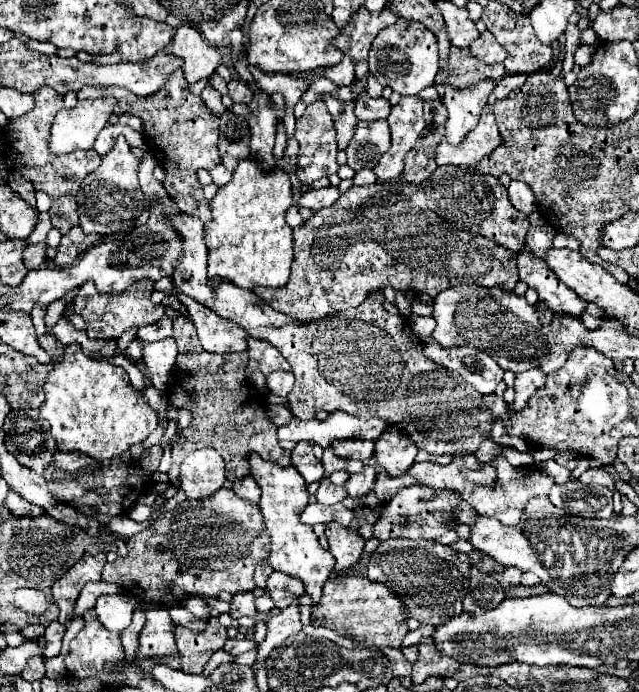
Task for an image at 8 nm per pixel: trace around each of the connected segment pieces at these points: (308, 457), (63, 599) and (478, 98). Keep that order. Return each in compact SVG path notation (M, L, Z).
M308 442L296 444L296 448L292 450L292 466L296 466L296 470L302 474L306 484L318 482L324 476L324 468L322 468L320 460L316 460L316 456L312 452L312 444L308 444Z
M100 552L96 556L84 554L54 586L52 586L52 596L54 602L60 608L60 616L58 620L64 622L66 618L70 618L70 606L74 606L74 598L78 598L78 590L82 590L82 586L86 582L98 582L102 568L106 564L106 556Z
M480 80L468 88L456 88L452 84L446 86L442 102L448 110L446 138L450 144L458 144L478 124L482 106L492 90L494 80Z

